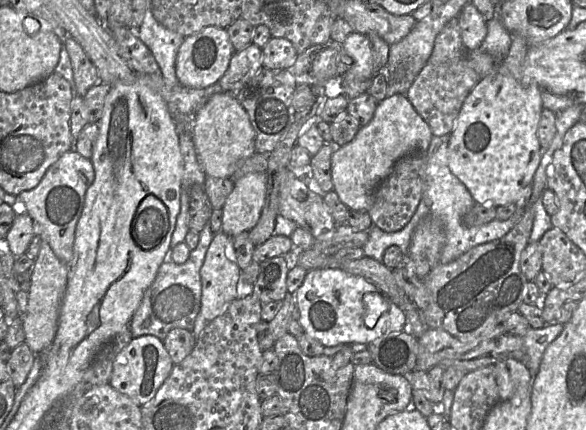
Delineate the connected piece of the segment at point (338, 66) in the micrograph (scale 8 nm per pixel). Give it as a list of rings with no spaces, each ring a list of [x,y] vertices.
[[[328,40],[309,47],[298,54],[287,68],[296,85],[323,85],[331,78],[343,75],[352,65],[352,59],[344,51],[342,43]]]

